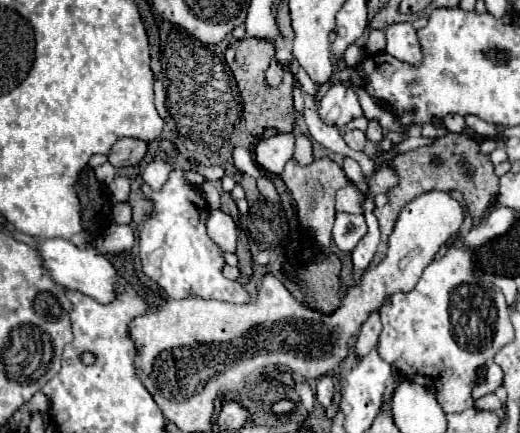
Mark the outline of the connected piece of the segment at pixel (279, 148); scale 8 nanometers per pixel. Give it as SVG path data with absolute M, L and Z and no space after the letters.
M275 134L271 138L259 140L253 148L257 164L263 170L267 170L269 174L279 176L283 172L285 164L293 156L293 142L295 142L293 134Z

